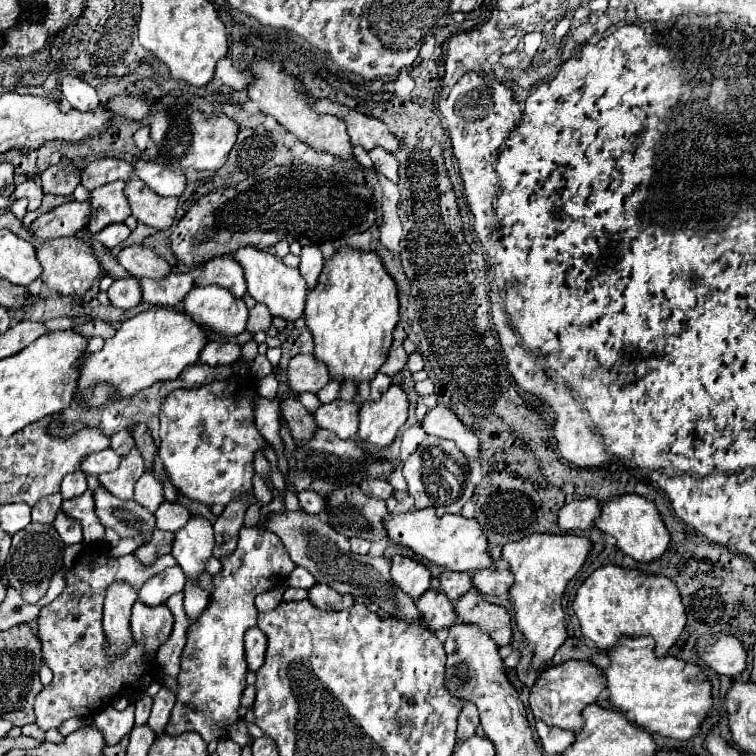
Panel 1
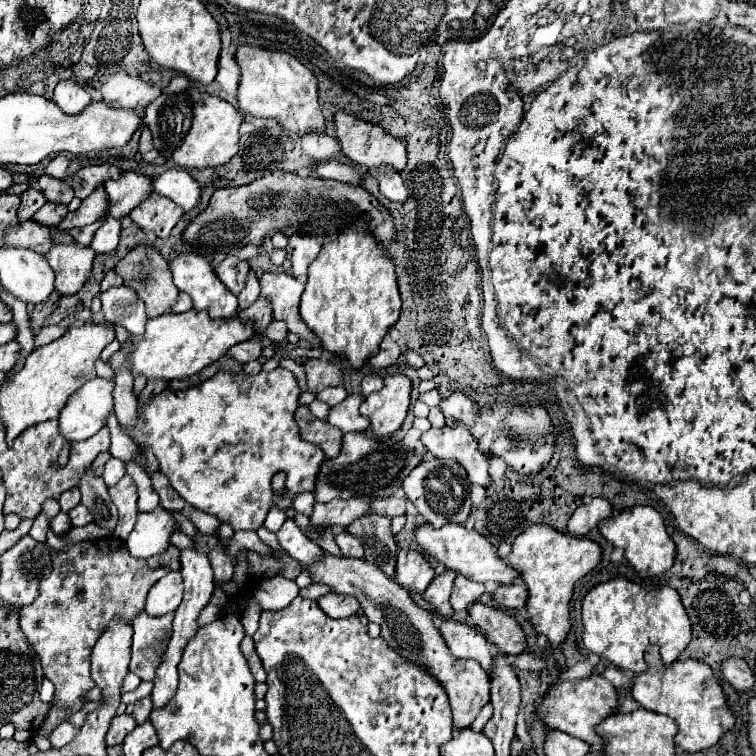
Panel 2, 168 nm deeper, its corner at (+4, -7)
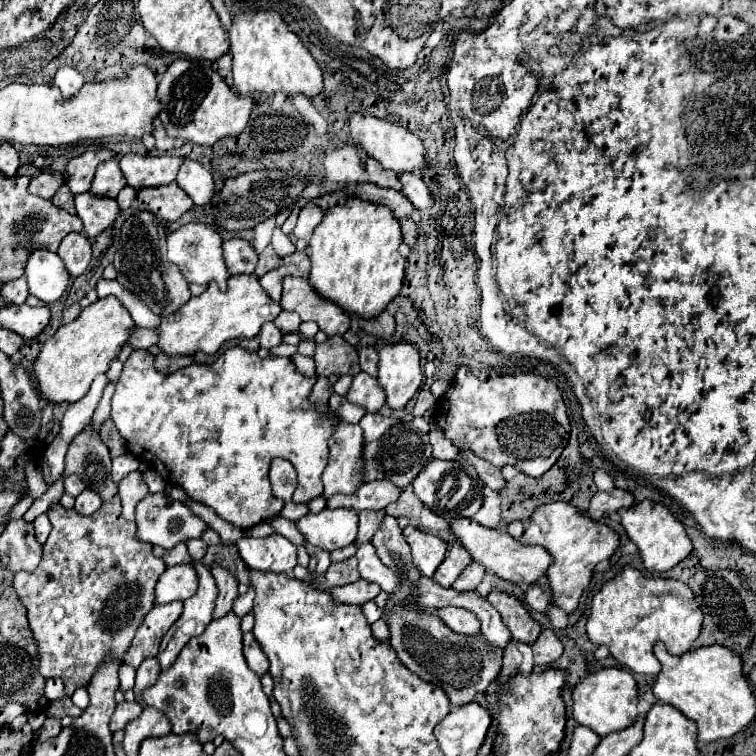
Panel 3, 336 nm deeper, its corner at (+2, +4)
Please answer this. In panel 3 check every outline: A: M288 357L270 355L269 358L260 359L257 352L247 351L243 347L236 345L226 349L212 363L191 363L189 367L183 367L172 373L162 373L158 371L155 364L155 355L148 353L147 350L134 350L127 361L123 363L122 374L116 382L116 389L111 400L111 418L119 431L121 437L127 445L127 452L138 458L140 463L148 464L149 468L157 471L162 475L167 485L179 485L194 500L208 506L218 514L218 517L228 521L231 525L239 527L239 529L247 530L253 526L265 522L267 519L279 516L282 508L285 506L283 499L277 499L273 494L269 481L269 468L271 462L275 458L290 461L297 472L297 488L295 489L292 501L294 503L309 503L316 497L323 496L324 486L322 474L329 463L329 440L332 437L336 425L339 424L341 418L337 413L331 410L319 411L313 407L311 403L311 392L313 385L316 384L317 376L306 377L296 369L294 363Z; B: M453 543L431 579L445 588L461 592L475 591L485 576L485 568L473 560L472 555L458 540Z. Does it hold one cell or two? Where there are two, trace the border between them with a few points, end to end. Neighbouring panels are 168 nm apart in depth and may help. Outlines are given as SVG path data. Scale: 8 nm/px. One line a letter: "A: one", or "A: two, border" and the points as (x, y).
A: one
B: two, border (473, 560), (455, 578), (451, 584), (452, 587)

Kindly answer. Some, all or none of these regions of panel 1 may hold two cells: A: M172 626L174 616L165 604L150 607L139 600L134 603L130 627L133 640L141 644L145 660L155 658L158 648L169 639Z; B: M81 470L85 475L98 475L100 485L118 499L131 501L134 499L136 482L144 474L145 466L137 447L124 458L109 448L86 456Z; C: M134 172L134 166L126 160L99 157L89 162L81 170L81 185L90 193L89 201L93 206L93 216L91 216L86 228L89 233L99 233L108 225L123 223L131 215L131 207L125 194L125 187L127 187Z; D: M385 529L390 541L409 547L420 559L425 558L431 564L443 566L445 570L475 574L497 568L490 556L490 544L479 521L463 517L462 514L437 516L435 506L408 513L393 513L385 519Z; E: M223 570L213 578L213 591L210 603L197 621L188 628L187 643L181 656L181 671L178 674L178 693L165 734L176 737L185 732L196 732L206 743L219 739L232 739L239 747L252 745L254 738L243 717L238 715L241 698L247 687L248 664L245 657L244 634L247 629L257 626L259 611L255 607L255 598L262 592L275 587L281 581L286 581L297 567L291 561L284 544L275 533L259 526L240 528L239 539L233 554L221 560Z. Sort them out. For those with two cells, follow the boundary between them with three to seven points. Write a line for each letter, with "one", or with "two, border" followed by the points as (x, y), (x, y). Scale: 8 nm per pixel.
A: one
B: two, border (121, 458), (116, 470), (102, 472), (98, 476)
C: two, border (128, 181), (121, 179), (113, 180), (98, 186), (90, 193)
D: one
E: one

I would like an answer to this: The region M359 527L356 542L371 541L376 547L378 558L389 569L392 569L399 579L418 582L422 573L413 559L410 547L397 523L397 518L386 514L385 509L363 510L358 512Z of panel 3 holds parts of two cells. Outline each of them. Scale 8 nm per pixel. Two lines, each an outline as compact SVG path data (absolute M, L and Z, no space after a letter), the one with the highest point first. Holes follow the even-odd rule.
M385 509L363 510L358 512L359 527L356 542L361 543L371 541L376 534L376 530L381 528L381 521L386 517Z
M386 514L371 544L376 547L378 558L386 567L394 571L402 583L412 581L412 584L415 584L423 575L416 565L413 565L411 550L402 530L397 518Z

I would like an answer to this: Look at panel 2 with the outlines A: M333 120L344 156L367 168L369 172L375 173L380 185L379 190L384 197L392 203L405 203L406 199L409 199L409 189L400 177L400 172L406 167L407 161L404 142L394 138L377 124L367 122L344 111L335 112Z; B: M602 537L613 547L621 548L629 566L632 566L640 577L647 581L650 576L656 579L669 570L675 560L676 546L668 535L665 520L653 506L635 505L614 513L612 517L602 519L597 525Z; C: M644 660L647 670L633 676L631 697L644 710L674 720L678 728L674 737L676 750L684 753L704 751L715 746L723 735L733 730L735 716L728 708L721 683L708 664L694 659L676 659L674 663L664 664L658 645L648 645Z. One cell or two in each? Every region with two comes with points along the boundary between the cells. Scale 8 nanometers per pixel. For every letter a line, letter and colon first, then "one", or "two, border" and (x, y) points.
A: two, border (375, 173), (382, 164), (390, 165), (399, 173)
B: one
C: one

